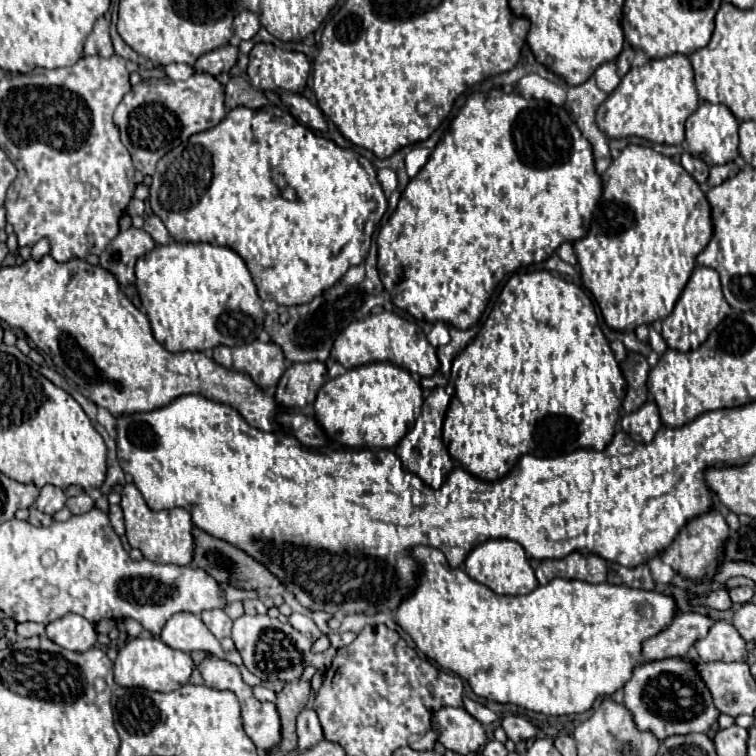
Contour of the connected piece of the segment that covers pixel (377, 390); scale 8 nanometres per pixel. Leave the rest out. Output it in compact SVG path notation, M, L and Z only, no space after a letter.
M372 362L348 372L335 363L329 371L332 380L318 390L314 416L334 444L350 448L392 448L414 426L422 406L422 388L408 370L390 362Z

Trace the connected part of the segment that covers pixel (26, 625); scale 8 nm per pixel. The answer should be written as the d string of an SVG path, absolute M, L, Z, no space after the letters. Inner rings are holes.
M22 622L16 626L16 632L18 636L22 638L30 638L30 636L42 636L44 634L44 624L38 624L38 622Z

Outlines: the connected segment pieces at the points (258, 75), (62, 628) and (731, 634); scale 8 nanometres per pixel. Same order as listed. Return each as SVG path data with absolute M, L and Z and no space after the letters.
M260 42L250 50L248 58L250 58L248 78L254 88L258 88L258 90L280 88L280 90L290 90L290 92L302 92L306 88L306 80L310 74L310 62L302 52L286 52L272 44Z
M66 614L46 624L46 636L58 646L74 652L86 652L96 644L94 624L78 614Z
M718 620L710 628L708 636L698 640L694 646L702 662L740 662L748 654L746 640L742 640L732 624L722 620Z

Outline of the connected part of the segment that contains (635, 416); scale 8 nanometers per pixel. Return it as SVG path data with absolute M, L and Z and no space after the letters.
M652 400L640 406L636 412L630 412L622 418L622 430L630 434L632 440L642 442L642 444L648 444L660 426L662 422L660 422L658 406Z

